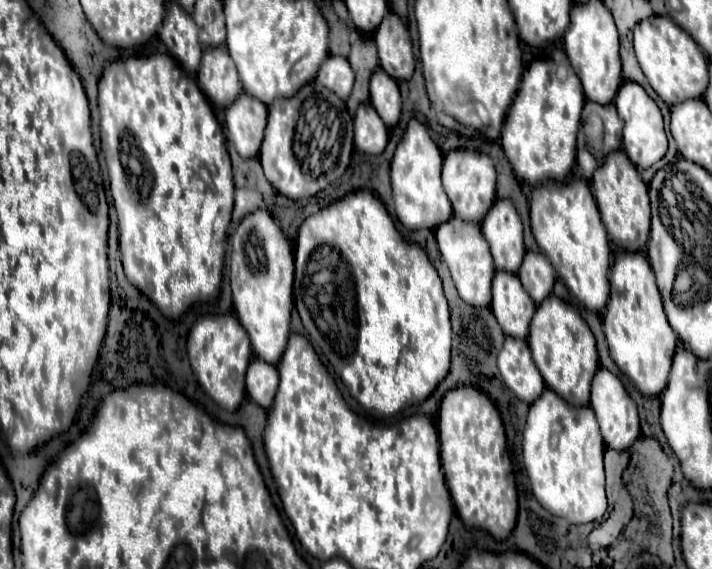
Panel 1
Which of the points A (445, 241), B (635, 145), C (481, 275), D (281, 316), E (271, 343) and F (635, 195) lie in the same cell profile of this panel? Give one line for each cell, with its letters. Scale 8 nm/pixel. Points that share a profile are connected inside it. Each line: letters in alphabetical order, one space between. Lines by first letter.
A C
B
D E
F

